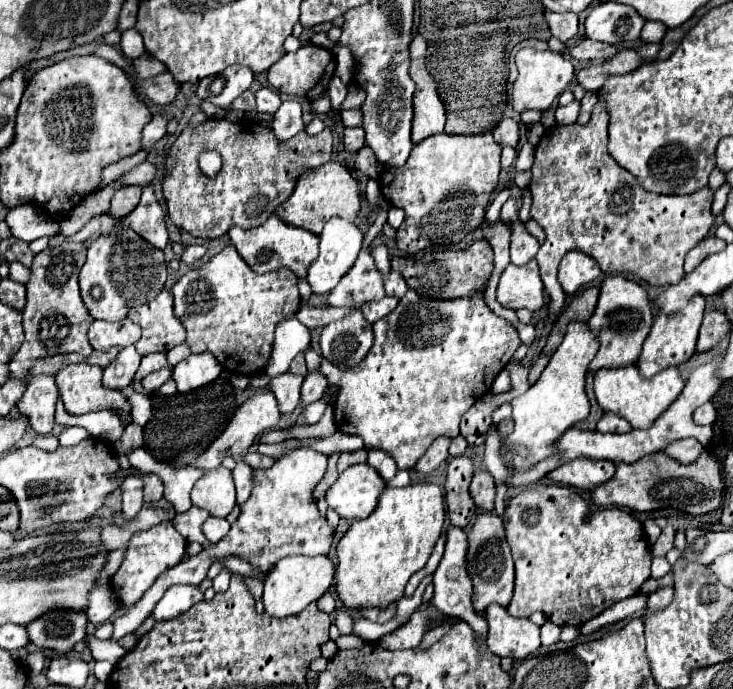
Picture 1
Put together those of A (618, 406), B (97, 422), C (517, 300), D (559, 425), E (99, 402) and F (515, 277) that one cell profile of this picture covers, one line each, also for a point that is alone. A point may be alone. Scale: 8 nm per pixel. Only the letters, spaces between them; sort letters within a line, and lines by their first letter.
A
B
C F
D
E

